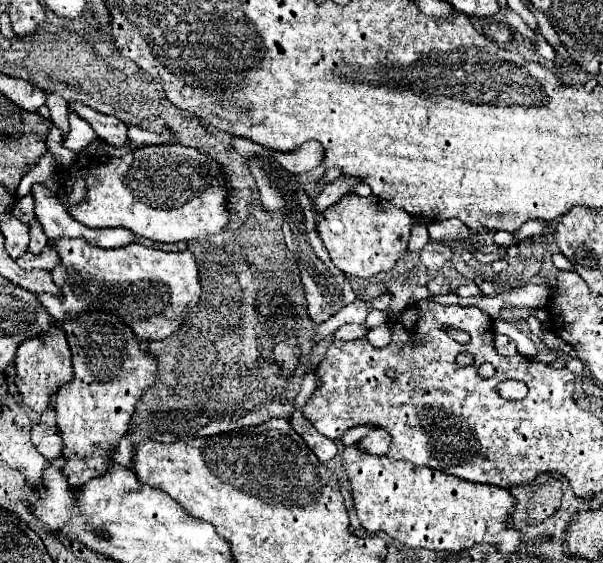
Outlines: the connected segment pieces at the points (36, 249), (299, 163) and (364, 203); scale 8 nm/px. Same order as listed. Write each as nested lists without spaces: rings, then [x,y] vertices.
[[[34,219],[34,221],[30,223],[30,245],[28,245],[28,251],[32,251],[32,253],[40,253],[40,251],[44,249],[46,243],[48,243],[48,237],[44,235],[42,227],[38,225],[38,221]]]
[[[306,141],[298,151],[276,151],[276,161],[292,174],[302,174],[324,161],[324,149],[316,141]]]
[[[356,193],[344,195],[334,205],[318,213],[318,233],[328,249],[332,263],[346,275],[368,279],[394,267],[408,245],[412,229],[412,215],[392,203],[376,197],[360,197]]]

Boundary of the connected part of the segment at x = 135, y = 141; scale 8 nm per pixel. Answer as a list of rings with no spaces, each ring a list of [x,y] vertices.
[[[128,125],[128,145],[130,149],[134,147],[142,147],[142,145],[162,145],[162,143],[172,143],[174,141],[174,133],[166,127],[160,135],[158,133],[150,133],[142,127],[136,127],[136,125]]]

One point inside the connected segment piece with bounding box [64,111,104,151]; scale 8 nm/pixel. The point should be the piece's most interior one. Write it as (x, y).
(81, 135)

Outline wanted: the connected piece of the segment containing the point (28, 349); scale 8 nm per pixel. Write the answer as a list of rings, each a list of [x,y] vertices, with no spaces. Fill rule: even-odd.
[[[52,323],[52,331],[36,337],[26,339],[16,351],[16,371],[18,371],[18,391],[22,395],[22,403],[32,407],[34,411],[42,413],[50,405],[50,395],[58,391],[60,385],[72,379],[72,363],[70,363],[70,347],[66,343],[66,335],[60,325]]]

